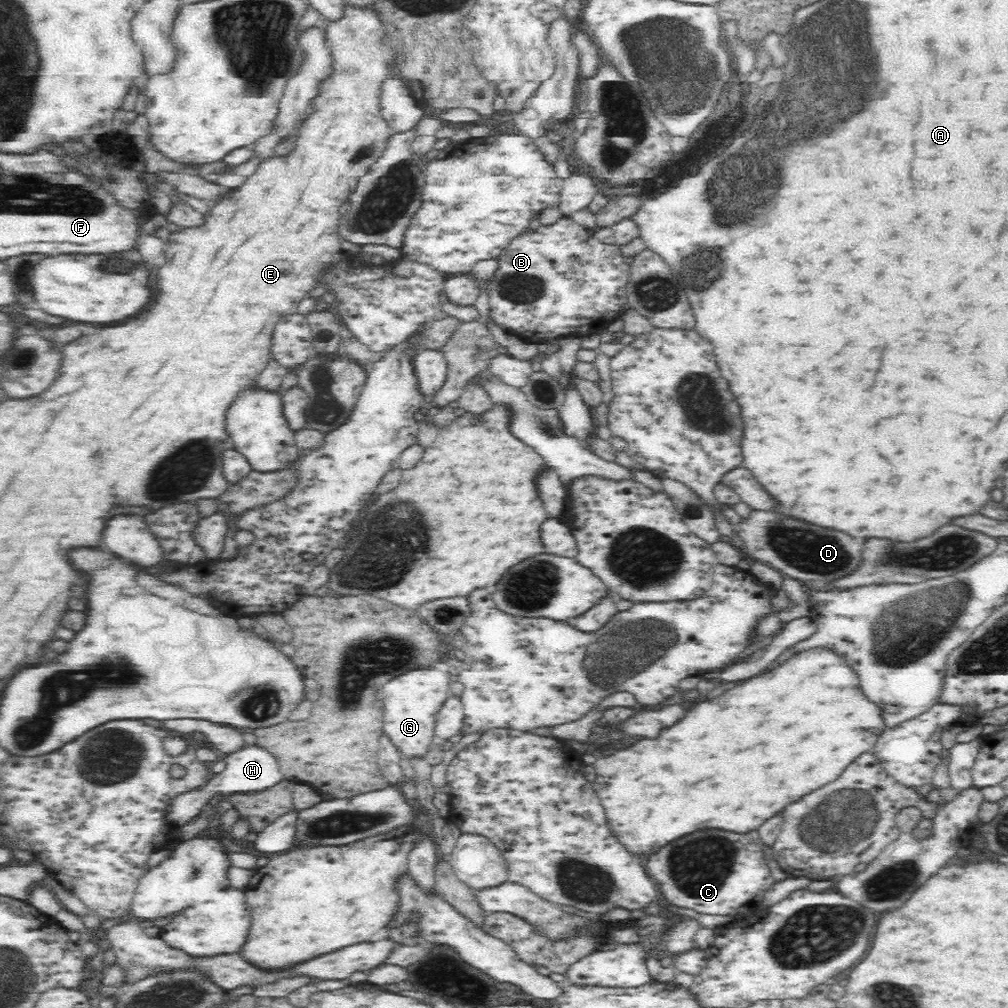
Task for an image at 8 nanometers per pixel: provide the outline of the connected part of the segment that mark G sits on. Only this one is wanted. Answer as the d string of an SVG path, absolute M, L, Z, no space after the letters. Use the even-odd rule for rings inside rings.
M422 668L410 674L404 674L396 680L390 680L380 688L380 702L382 702L382 730L386 738L392 742L394 748L400 754L404 764L422 759L424 754L436 744L434 729L435 714L440 710L444 697L450 690L451 674L432 670L432 668Z

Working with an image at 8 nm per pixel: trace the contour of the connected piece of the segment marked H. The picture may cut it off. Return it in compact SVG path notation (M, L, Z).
M248 743L243 750L226 755L222 759L225 759L226 766L219 766L212 772L212 776L208 776L208 780L205 780L206 784L202 784L198 788L207 798L212 798L212 796L224 798L231 794L262 792L284 780L284 776L278 769L276 759L270 754L266 754L262 748L252 746L251 743Z

